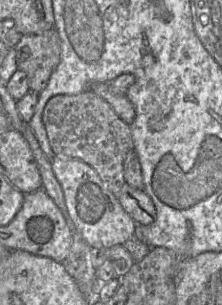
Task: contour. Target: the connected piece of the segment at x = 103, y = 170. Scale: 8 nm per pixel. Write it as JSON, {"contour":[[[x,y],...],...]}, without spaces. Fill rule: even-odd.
{"contour":[[[91,90],[77,95],[56,95],[51,97],[43,110],[42,122],[54,155],[78,159],[90,165],[105,186],[118,198],[124,178],[124,160],[129,151],[134,150],[131,128],[122,121],[112,107]]]}

